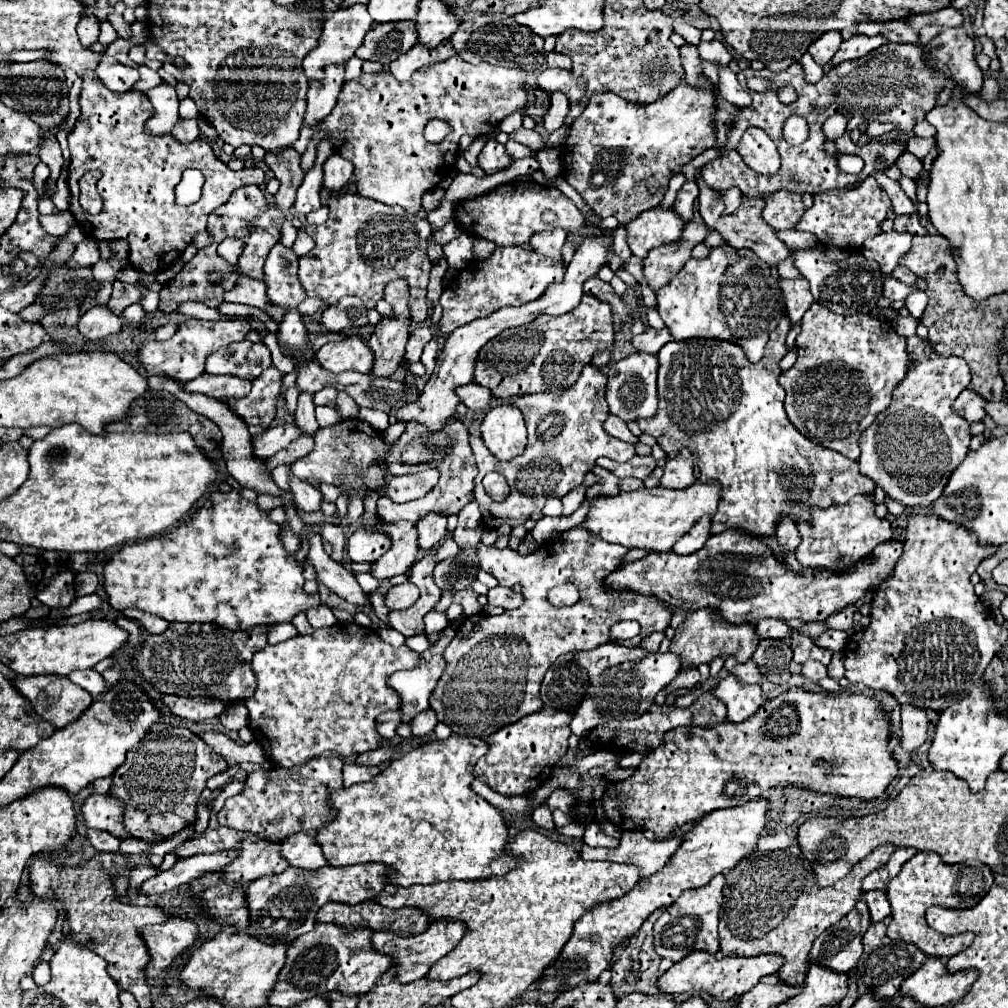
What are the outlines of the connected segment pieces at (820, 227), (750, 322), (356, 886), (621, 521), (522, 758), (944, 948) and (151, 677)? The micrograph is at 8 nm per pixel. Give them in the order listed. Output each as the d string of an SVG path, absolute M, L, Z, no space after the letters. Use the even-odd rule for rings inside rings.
M873 176L865 178L857 188L827 190L813 196L813 206L805 210L797 222L797 230L813 232L821 244L841 250L859 250L865 240L881 232L881 222L887 218L889 198L883 194Z
M717 246L711 248L709 256L703 260L691 258L667 286L657 292L657 310L671 330L675 340L689 340L689 338L723 338L735 342L745 348L747 358L751 362L759 362L763 358L763 348L769 340L769 332L777 326L781 318L781 290L777 280L771 278L769 264L761 262L757 254L751 250L737 250L731 246Z
M289 866L281 874L257 878L247 886L247 902L251 924L247 934L265 944L285 944L297 936L311 932L315 926L317 910L327 902L359 904L377 898L385 888L385 866L325 866L321 870L297 870Z
M695 482L685 490L657 486L651 490L641 488L635 492L619 492L617 496L599 496L583 526L607 542L617 542L627 548L669 552L701 516L713 516L713 510L717 510L717 498L721 498L721 486L717 486L717 482Z
M549 706L529 714L501 730L491 734L487 740L489 752L479 758L475 766L475 776L489 784L495 792L511 796L511 794L525 794L527 788L537 788L543 780L549 778L553 764L567 752L567 738L571 736L569 722L572 714L565 710L555 710Z
M917 852L911 860L907 860L901 872L889 882L887 898L891 902L891 924L887 926L887 936L893 940L907 940L917 944L929 956L953 956L967 948L975 934L957 934L957 936L943 936L937 934L933 928L925 926L925 912L933 904L941 904L945 908L969 908L975 906L993 886L993 872L989 866L981 862L975 866L955 864L949 866L941 862L941 856L935 852Z
M171 624L167 632L149 636L135 658L141 676L163 694L213 696L235 702L253 696L255 676L249 674L249 662L253 654L265 646L265 626L229 632L213 624Z

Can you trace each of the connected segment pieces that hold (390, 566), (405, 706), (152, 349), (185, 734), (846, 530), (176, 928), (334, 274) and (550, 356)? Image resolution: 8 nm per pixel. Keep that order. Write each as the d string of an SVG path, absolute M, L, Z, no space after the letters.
M395 522L395 524L379 524L379 530L389 534L393 540L391 550L373 562L375 578L393 578L397 574L405 574L413 562L419 558L417 546L417 528L411 522Z
M455 632L447 634L421 654L421 662L415 670L401 670L391 674L389 686L401 696L403 722L411 722L419 712L429 708L429 696L447 666L443 652L454 638Z
M189 318L177 328L173 338L165 340L165 342L147 342L145 346L141 346L139 360L145 364L149 376L165 374L165 376L175 378L179 382L189 382L205 372L205 358L209 358L209 354L217 352L223 346L229 346L231 342L243 340L249 332L251 332L249 318L215 320L215 322Z
M165 728L161 732L147 732L147 736L127 754L125 764L113 772L113 784L109 796L119 798L125 806L123 824L125 830L145 842L161 842L173 832L157 830L161 820L155 820L155 814L177 812L187 824L195 822L195 804L205 790L205 780L223 772L227 762L217 756L201 736L193 734L187 728Z
M859 494L849 504L835 504L829 508L809 510L813 514L811 522L797 522L801 534L801 544L797 546L797 560L801 566L825 568L831 572L843 572L851 568L857 560L871 554L871 550L885 540L891 540L891 522L887 518L877 518L875 502L869 494Z
M169 918L163 924L145 926L141 936L151 954L151 962L145 970L147 978L159 976L171 964L171 960L175 960L197 940L197 934L197 924L189 918Z
M321 190L321 200L325 206L329 206L329 220L321 226L307 224L305 232L311 236L311 230L315 230L313 240L315 248L299 258L299 280L303 288L307 290L307 296L311 292L321 298L327 304L337 304L343 296L357 296L363 300L367 308L375 308L377 300L383 298L383 288L393 278L407 278L409 282L409 308L411 318L415 324L423 322L427 318L427 300L425 300L425 288L429 282L429 270L431 262L427 256L427 238L431 236L431 226L427 220L417 218L415 214L405 212L401 206L387 206L381 202L375 202L371 198L363 198L359 194L345 194L337 196L327 190Z
M589 294L583 296L579 306L563 316L539 316L533 322L517 328L503 330L497 338L489 340L477 358L475 366L475 382L481 386L487 386L495 398L509 398L509 396L521 396L521 394L535 394L535 392L557 392L567 390L573 386L573 382L579 378L583 366L591 362L591 356L597 350L611 348L615 342L613 338L613 314L611 306L607 302L601 302L599 298L593 298Z

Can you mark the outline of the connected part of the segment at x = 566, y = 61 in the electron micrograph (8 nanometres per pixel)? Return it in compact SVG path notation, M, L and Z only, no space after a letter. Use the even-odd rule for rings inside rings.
M551 50L549 54L547 54L547 66L551 66L551 68L571 68L571 58L569 58L569 54L557 54L555 50Z

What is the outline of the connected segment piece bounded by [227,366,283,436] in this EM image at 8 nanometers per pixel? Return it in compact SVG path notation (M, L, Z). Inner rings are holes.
M275 366L267 368L259 378L253 380L253 388L245 398L229 398L229 408L245 420L251 436L263 434L275 418L275 408L281 398L283 372Z

